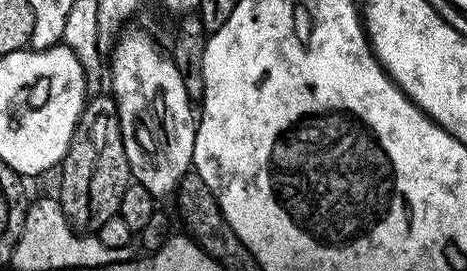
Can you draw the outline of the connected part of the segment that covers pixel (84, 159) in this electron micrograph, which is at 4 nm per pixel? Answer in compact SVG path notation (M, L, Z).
M105 92L89 97L72 137L68 155L59 167L58 201L68 223L81 234L95 235L106 220L120 213L122 196L133 181L132 169L122 144L122 124L115 97Z

